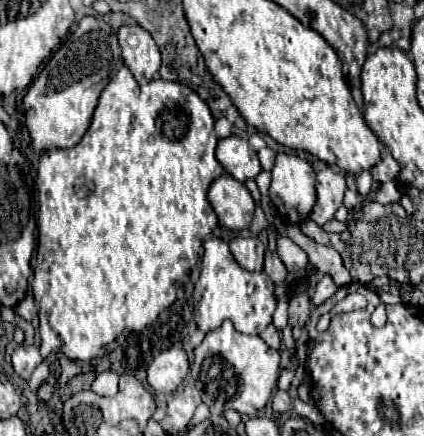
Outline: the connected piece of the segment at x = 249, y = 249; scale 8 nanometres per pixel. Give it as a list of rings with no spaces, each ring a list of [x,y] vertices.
[[[236,237],[230,241],[230,251],[234,259],[250,271],[260,271],[264,261],[264,243],[258,237]]]

